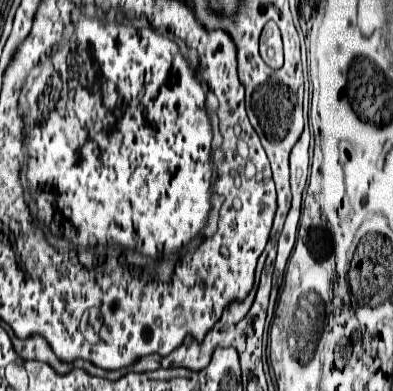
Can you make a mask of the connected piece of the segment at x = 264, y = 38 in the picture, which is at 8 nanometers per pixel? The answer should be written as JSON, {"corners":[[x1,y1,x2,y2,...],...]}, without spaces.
{"corners":[[274,21,272,27,275,27,273,34,264,35,264,28,260,35,259,52,261,58,271,66,271,68,281,68,283,66,283,43,280,30]]}

